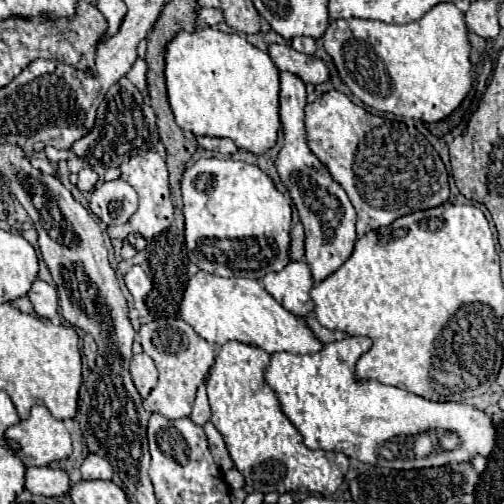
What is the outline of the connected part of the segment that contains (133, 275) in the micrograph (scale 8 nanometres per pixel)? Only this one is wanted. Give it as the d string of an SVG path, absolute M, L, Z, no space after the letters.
M131 266L129 274L125 276L125 284L127 284L129 292L133 294L135 302L145 300L145 296L151 290L151 278L147 276L147 272L141 266Z

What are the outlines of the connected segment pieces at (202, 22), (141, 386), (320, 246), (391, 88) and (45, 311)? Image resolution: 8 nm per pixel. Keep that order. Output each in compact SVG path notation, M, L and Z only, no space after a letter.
M201 8L197 12L197 18L195 18L195 26L197 28L203 28L203 26L217 26L219 22L223 22L223 14L215 8Z
M137 354L131 360L129 372L131 372L133 384L139 390L139 394L143 398L147 398L149 392L151 392L151 388L157 384L157 368L155 368L153 360L147 354Z
M281 72L281 124L285 132L285 144L277 156L277 172L281 176L283 186L289 190L299 218L305 226L305 258L311 268L315 284L331 276L345 264L351 256L357 240L357 215L353 204L349 202L345 190L329 176L325 166L311 154L305 142L305 126L303 126L303 108L305 108L305 82L293 72Z
M437 4L423 18L409 24L385 24L375 20L333 20L325 32L325 50L333 58L339 78L367 106L423 122L447 118L471 90L471 62L467 26L455 4Z
M37 278L27 296L33 302L33 308L41 318L51 320L51 318L57 316L57 306L59 306L57 300L59 298L57 298L57 290L53 286L49 286L47 282Z

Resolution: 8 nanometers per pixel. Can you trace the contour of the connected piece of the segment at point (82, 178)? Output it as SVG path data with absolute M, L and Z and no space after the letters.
M83 168L79 172L79 182L77 182L77 188L83 192L83 190L93 190L95 182L97 182L97 174L91 170L91 168Z

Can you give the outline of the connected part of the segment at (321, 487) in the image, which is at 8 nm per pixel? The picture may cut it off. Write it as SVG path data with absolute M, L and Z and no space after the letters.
M227 342L219 348L217 360L207 380L207 396L211 406L211 422L223 434L227 450L235 462L235 468L245 476L245 484L253 486L257 492L297 492L307 490L311 494L331 496L343 482L345 472L349 470L349 458L341 452L325 452L325 450L309 450L303 444L299 430L289 422L289 418L281 412L281 404L277 394L269 388L265 380L265 368L269 366L271 354L263 352L261 348L241 344L241 342Z

